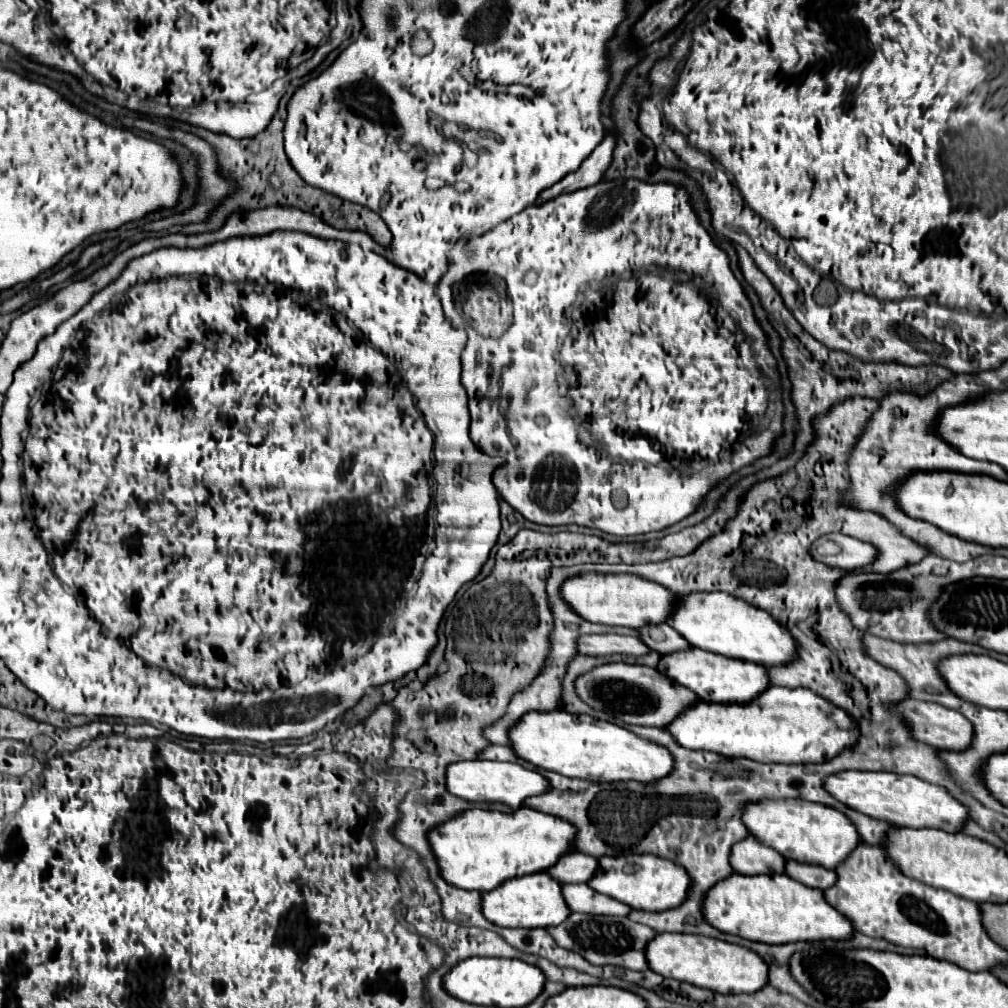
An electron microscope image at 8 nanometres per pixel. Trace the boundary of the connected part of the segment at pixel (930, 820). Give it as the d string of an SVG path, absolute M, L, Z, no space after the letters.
M839 771L825 779L825 791L829 791L829 795L845 803L847 807L897 827L933 827L957 833L967 817L967 809L959 801L955 801L943 787L931 785L913 775L897 775L887 771Z

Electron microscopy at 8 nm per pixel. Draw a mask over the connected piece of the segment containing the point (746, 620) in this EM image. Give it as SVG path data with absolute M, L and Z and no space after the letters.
M703 591L703 593L687 593L681 595L681 607L673 611L673 619L667 623L677 633L681 633L691 647L699 647L703 651L717 651L719 655L759 655L759 657L733 657L733 659L749 659L761 665L783 665L795 657L797 643L789 635L789 631L775 623L767 611L761 611L729 593L721 591Z

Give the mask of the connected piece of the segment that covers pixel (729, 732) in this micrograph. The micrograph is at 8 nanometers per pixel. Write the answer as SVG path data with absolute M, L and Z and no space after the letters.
M769 687L755 699L747 703L705 703L697 701L689 705L673 723L665 725L667 731L681 747L685 749L703 749L713 751L725 757L745 757L759 763L797 763L783 759L799 759L799 763L821 763L833 759L845 747L851 747L857 741L857 727L849 715L841 709L815 695L809 689L785 689Z

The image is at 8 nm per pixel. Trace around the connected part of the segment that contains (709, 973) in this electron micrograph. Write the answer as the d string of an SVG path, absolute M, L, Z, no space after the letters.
M659 933L645 947L645 959L649 969L667 979L703 979L685 981L697 987L705 987L717 993L755 993L767 985L767 965L765 961L747 947L725 943L719 939L703 935L685 933Z

